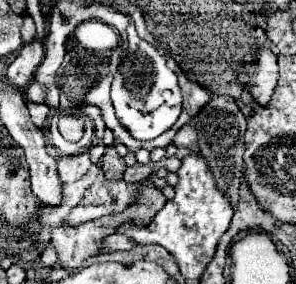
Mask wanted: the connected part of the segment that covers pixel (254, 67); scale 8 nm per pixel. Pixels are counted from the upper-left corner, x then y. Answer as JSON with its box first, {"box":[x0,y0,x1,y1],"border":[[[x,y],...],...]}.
{"box":[238,48,278,106],"border":[[[268,48],[256,50],[254,60],[238,70],[238,82],[250,90],[250,96],[256,104],[268,106],[270,96],[278,84],[276,56]]]}

